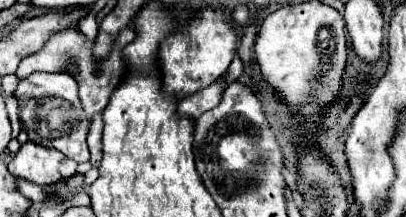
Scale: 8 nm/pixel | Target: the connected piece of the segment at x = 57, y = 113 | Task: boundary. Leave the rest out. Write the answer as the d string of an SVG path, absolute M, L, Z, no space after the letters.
M32 73L22 79L16 89L18 103L22 107L20 119L28 129L28 139L42 143L44 147L56 147L66 157L84 163L90 159L86 135L88 135L88 117L78 99L78 83L72 75L66 73Z

